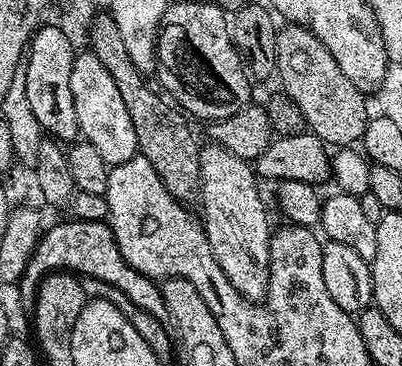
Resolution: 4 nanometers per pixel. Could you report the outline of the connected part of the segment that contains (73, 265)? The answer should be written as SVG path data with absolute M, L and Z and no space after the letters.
M67 219L43 230L40 242L34 247L34 255L30 255L30 263L26 263L26 271L22 271L18 282L20 289L20 305L28 311L36 308L36 292L47 273L67 271L80 277L102 279L102 283L110 283L110 287L118 287L133 303L138 303L142 311L154 315L158 323L172 325L172 316L166 307L166 299L162 299L160 285L155 280L130 267L126 259L122 259L122 251L118 251L118 243L112 234L108 221L77 221Z

